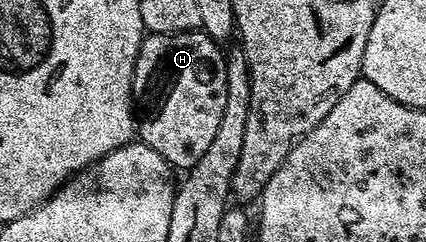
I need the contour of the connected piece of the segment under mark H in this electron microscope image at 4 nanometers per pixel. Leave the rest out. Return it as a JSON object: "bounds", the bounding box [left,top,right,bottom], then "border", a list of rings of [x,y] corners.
{"bounds":[132,30,226,170],"border":[[[203,30],[194,32],[153,32],[145,35],[144,41],[140,44],[138,50],[138,58],[134,66],[134,74],[132,75],[132,99],[135,104],[135,119],[138,121],[138,140],[139,143],[150,146],[150,150],[158,150],[158,154],[162,154],[162,158],[166,158],[166,162],[171,164],[173,169],[187,170],[194,166],[194,162],[198,162],[198,158],[202,158],[202,154],[206,154],[210,142],[214,139],[214,134],[218,134],[218,122],[222,122],[222,110],[226,110],[226,56],[222,51],[221,45],[217,41],[211,40]]]}

